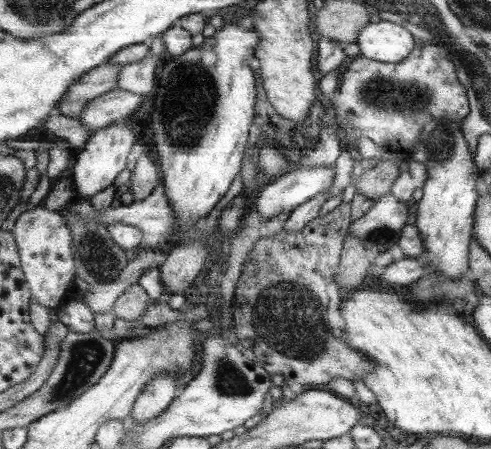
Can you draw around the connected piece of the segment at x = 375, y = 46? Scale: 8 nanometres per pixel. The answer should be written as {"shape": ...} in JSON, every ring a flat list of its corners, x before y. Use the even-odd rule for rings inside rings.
{"shape":[[390,21,367,24,356,43,359,45,360,55,383,63,400,62,414,48,411,33,403,25]]}

